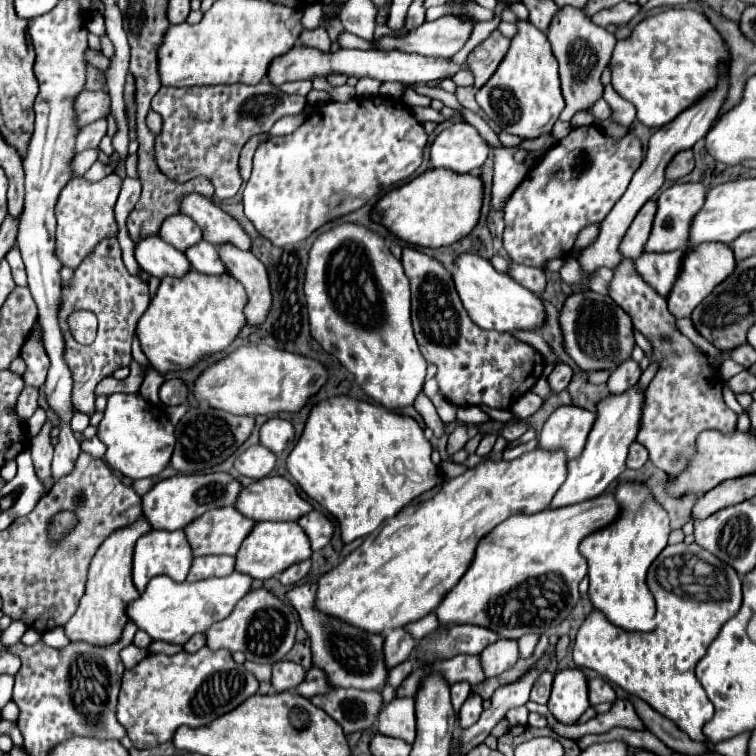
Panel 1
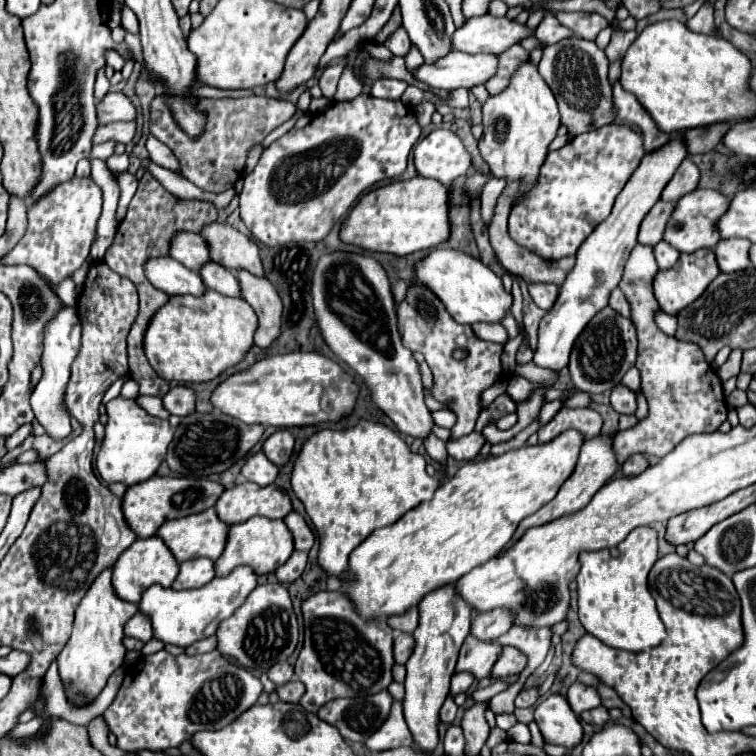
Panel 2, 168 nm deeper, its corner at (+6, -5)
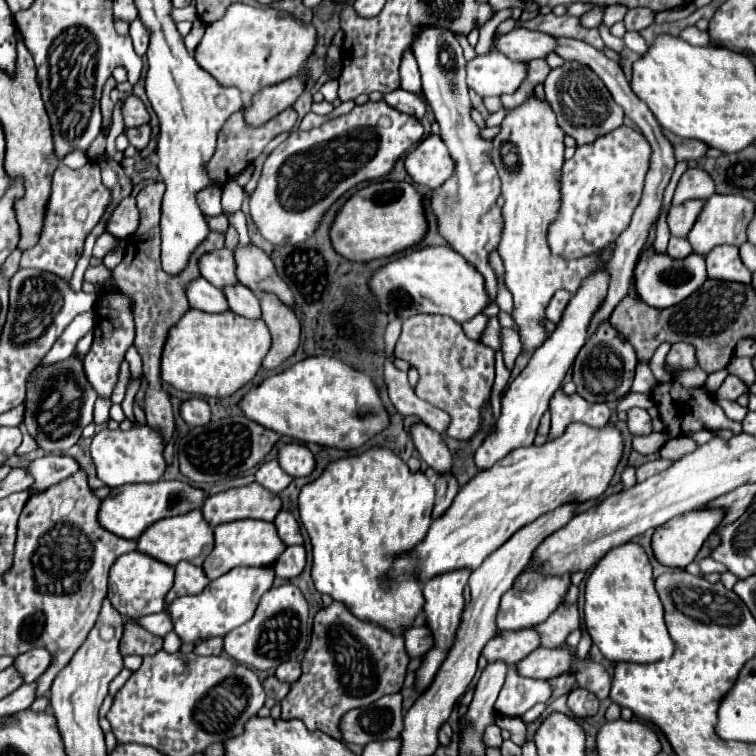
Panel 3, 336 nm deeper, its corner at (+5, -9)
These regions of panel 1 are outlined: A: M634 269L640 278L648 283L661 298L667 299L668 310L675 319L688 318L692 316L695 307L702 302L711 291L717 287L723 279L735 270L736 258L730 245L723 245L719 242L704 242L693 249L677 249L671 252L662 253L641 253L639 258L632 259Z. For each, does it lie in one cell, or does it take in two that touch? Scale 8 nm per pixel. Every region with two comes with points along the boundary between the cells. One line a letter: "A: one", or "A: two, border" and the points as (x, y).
A: two, border (685, 249), (680, 270), (672, 288), (667, 294), (667, 298)

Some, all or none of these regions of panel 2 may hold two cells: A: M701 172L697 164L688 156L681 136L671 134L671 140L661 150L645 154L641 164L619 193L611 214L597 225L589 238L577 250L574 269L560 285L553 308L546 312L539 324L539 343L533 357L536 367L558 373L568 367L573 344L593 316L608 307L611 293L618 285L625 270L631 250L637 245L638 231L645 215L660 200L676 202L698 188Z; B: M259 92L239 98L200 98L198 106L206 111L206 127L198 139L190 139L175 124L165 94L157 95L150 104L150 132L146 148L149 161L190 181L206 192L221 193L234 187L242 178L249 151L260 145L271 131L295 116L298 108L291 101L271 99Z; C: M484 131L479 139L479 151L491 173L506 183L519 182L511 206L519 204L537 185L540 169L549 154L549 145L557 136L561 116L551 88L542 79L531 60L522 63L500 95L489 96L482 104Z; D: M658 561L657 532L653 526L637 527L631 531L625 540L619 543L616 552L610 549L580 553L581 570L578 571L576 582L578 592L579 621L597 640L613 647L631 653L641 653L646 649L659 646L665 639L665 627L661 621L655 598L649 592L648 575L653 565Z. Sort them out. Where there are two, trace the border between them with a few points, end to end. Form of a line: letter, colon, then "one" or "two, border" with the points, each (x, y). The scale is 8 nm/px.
A: two, border (688, 156), (678, 165), (662, 189), (660, 199)
B: two, border (150, 134), (170, 148), (180, 164), (180, 172), (182, 174)
C: one
D: one

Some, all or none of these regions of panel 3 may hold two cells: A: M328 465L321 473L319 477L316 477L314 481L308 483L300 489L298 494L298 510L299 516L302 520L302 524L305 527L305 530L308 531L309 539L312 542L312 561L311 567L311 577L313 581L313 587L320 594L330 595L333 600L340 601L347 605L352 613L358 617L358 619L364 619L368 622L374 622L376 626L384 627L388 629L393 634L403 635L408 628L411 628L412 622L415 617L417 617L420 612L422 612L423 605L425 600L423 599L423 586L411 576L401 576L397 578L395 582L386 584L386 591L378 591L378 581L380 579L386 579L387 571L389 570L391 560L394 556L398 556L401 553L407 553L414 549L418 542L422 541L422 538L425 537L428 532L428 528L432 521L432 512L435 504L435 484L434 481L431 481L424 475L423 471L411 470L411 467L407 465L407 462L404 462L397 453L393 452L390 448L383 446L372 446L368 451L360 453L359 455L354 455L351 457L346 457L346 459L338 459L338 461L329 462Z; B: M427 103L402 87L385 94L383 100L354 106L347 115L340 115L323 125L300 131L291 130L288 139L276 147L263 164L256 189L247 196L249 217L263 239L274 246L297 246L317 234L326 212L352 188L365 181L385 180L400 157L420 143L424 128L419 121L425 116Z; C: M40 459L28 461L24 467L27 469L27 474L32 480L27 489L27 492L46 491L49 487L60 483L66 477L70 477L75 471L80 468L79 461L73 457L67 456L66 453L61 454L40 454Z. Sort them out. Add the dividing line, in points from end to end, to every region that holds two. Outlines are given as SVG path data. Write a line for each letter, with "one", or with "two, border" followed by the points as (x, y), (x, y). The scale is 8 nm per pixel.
A: one
B: two, border (383, 100), (400, 111), (411, 114), (418, 120)
C: one

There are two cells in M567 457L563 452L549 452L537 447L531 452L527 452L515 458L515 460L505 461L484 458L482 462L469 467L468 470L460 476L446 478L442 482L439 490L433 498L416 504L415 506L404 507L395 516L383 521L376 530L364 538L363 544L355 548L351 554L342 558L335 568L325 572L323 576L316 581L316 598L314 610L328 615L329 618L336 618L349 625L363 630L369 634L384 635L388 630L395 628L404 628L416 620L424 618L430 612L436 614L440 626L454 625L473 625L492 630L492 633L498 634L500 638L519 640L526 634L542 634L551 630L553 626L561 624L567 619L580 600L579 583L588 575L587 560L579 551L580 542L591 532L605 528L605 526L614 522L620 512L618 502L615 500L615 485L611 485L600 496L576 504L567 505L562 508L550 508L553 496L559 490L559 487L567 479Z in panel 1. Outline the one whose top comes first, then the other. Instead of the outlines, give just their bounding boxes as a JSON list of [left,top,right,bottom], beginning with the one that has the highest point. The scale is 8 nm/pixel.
[[314,447,567,635],[434,485,620,640]]

